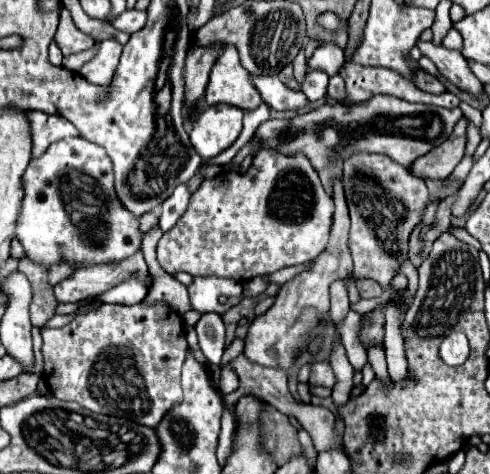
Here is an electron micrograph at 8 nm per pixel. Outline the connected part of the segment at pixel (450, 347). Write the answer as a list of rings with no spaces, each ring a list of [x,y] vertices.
[[[460,332],[448,334],[440,344],[440,358],[448,366],[460,366],[468,358],[468,338]]]

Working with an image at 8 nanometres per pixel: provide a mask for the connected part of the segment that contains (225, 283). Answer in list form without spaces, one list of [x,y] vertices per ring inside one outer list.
[[[194,276],[188,286],[192,308],[198,312],[218,312],[218,296],[240,296],[242,284],[218,276]]]

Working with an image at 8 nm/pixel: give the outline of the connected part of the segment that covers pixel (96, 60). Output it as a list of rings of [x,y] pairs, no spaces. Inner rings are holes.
[[[102,40],[96,50],[96,56],[88,64],[84,64],[80,76],[86,76],[90,84],[106,88],[112,82],[120,54],[122,54],[122,44],[114,40]]]

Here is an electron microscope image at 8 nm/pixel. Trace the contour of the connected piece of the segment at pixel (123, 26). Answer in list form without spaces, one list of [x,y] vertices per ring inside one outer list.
[[[126,10],[126,12],[122,12],[122,14],[112,22],[112,26],[118,28],[118,30],[122,30],[122,32],[134,34],[134,32],[138,32],[140,28],[144,28],[146,16],[148,16],[146,10]]]

